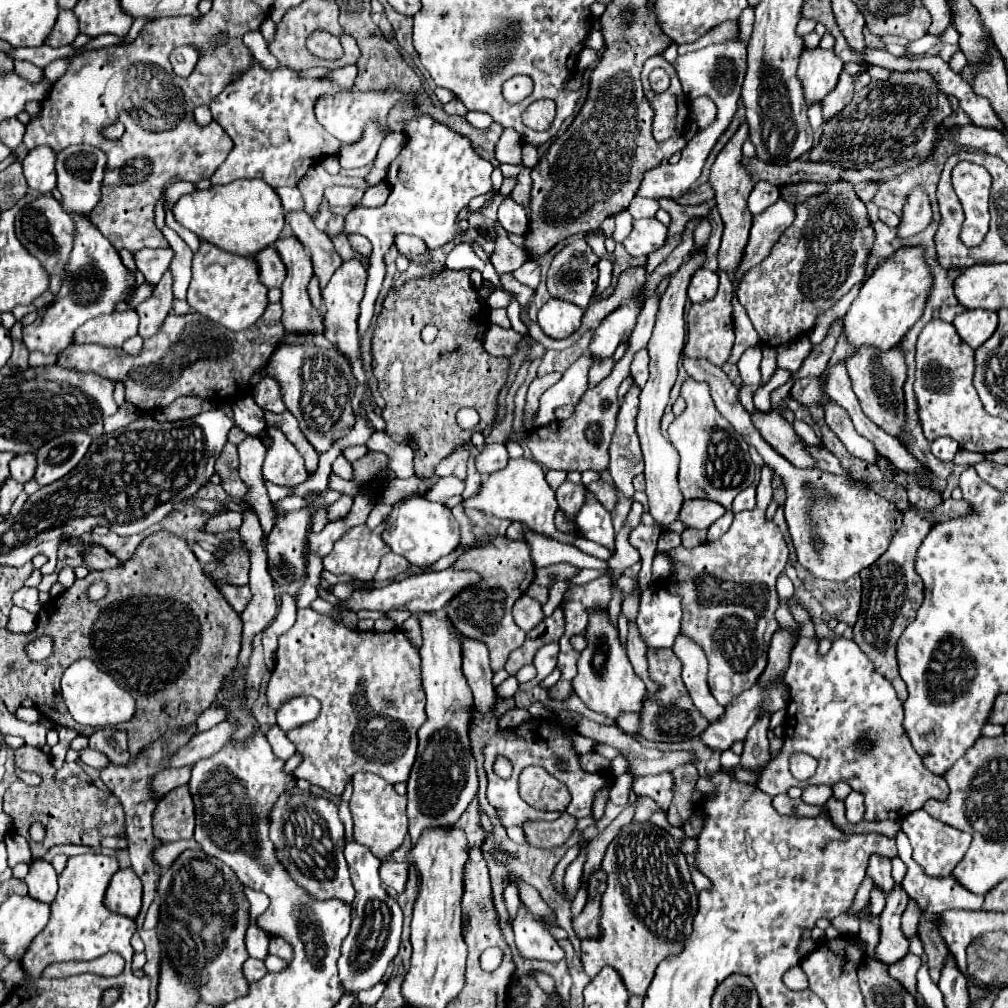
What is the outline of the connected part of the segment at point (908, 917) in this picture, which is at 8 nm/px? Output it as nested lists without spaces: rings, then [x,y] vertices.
[[[909,899],[909,905],[901,917],[901,927],[903,927],[903,933],[905,937],[911,937],[917,933],[917,923],[919,923],[919,915],[921,915],[921,909],[917,905],[915,899]]]

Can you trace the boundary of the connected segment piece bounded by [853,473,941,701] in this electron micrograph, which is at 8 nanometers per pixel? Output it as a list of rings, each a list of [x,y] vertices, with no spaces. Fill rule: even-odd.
[[[909,473],[907,493],[913,509],[903,515],[903,525],[895,533],[889,549],[871,567],[859,573],[863,581],[863,595],[861,595],[859,619],[853,627],[853,641],[873,661],[875,669],[893,683],[899,699],[903,701],[907,699],[907,685],[899,677],[895,645],[903,629],[911,621],[915,621],[915,613],[923,603],[923,581],[919,581],[919,575],[915,573],[915,553],[919,551],[919,545],[923,543],[923,539],[927,537],[927,533],[933,529],[935,523],[925,519],[921,513],[931,513],[931,509],[935,509],[935,505],[939,505],[941,501],[941,495],[931,489],[931,483],[927,483],[927,487],[921,487],[915,475],[911,473]]]

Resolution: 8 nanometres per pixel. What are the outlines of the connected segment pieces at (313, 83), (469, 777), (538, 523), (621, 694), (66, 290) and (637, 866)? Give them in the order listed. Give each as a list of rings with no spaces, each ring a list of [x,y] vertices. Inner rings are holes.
[[[253,61],[241,79],[231,83],[209,103],[213,119],[235,143],[227,161],[211,177],[211,183],[227,185],[237,179],[257,177],[273,189],[283,185],[295,187],[311,165],[341,147],[341,143],[319,125],[313,113],[313,105],[319,97],[341,91],[345,89],[327,79],[299,79],[299,73],[287,67],[265,71]]]
[[[435,613],[419,615],[423,629],[423,645],[421,653],[421,669],[423,669],[423,689],[427,693],[427,721],[419,729],[419,749],[417,761],[411,769],[411,777],[407,781],[407,817],[409,817],[409,835],[411,843],[421,837],[423,829],[431,827],[453,827],[457,819],[463,815],[467,805],[477,793],[477,767],[475,757],[471,753],[469,741],[469,725],[473,721],[473,693],[467,685],[467,679],[461,671],[461,645],[457,633],[451,629],[451,621],[447,617],[437,617]]]
[[[525,457],[521,459],[511,459],[505,469],[491,473],[487,481],[483,483],[483,489],[477,497],[471,497],[463,501],[465,509],[479,509],[487,515],[495,515],[499,519],[509,519],[523,523],[527,529],[533,533],[557,539],[557,541],[567,541],[567,535],[561,533],[555,527],[555,513],[557,513],[557,499],[549,483],[545,481],[545,471],[539,463],[529,461]]]
[[[597,611],[591,615],[591,621],[587,625],[587,637],[589,645],[579,657],[579,673],[573,681],[577,697],[587,705],[587,709],[601,713],[613,721],[621,713],[641,713],[643,697],[647,693],[645,685],[643,681],[639,681],[639,677],[635,677],[627,653],[619,643],[619,631],[611,625],[607,613]]]
[[[73,217],[77,233],[67,265],[67,281],[61,287],[61,295],[45,309],[39,309],[39,317],[23,327],[23,345],[27,351],[41,351],[57,355],[73,343],[73,333],[87,319],[111,313],[117,303],[131,295],[135,275],[121,263],[115,247],[99,233],[99,229],[87,217]]]
[[[633,821],[621,827],[609,843],[601,871],[607,873],[607,889],[601,897],[601,935],[581,941],[583,969],[593,979],[605,965],[611,965],[625,977],[629,993],[645,995],[657,965],[665,957],[681,953],[691,935],[697,891],[691,883],[685,855],[669,831],[651,821]]]

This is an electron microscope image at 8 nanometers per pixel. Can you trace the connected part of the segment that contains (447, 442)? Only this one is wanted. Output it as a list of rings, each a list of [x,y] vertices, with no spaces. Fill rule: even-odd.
[[[471,268],[463,271],[451,271],[445,269],[441,275],[427,277],[423,281],[429,283],[429,291],[417,297],[417,281],[409,281],[401,291],[391,291],[389,297],[385,299],[383,311],[377,319],[377,329],[373,335],[373,373],[379,379],[379,391],[383,399],[387,401],[387,407],[383,409],[383,419],[387,421],[387,433],[393,439],[405,439],[407,433],[415,435],[417,445],[413,447],[415,451],[415,473],[421,477],[431,477],[435,465],[453,453],[461,443],[467,443],[475,431],[483,431],[489,427],[495,419],[497,411],[497,395],[499,389],[503,387],[507,379],[507,369],[509,361],[491,357],[483,349],[483,331],[489,325],[489,311],[485,301],[479,299],[477,293],[471,293],[470,273]],[[429,323],[435,323],[439,327],[437,339],[431,345],[425,345],[421,341],[421,329]],[[463,407],[473,407],[479,415],[481,421],[473,431],[463,431],[455,423],[455,413]]]

